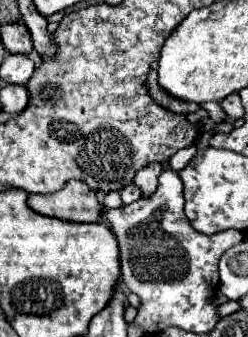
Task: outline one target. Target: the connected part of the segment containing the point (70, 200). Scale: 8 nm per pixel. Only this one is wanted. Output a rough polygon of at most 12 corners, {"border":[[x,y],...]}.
{"border":[[81,180],[53,194],[29,194],[39,214],[97,222],[101,202]]}

